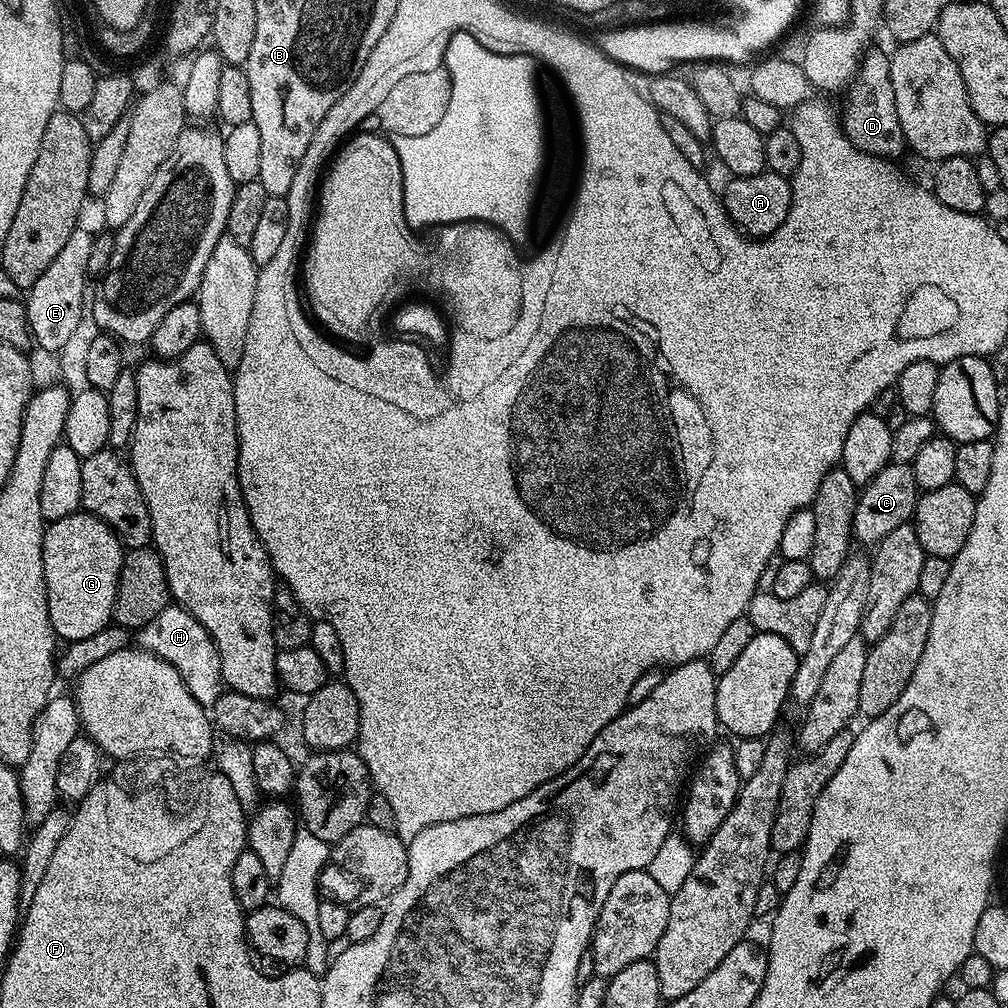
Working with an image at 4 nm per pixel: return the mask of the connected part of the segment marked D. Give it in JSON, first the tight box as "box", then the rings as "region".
{"box":[842,47,905,158],"region":[[[869,47],[860,57],[860,68],[856,77],[846,89],[848,97],[844,100],[842,127],[849,142],[860,152],[868,156],[896,158],[900,151],[905,151],[902,126],[898,122],[898,106],[894,102],[894,86],[890,78],[892,61],[889,53],[880,48]]]}

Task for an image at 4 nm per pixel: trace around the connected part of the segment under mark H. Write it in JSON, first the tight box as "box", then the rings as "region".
{"box":[138,602,225,709],"region":[[[169,602],[158,614],[158,618],[145,626],[142,630],[144,636],[138,640],[139,647],[144,651],[170,662],[178,674],[182,674],[182,682],[186,682],[186,690],[194,694],[194,698],[204,709],[211,709],[212,704],[218,700],[222,689],[225,687],[224,675],[220,669],[220,659],[218,658],[218,646],[214,646],[214,638],[180,604]]]}

